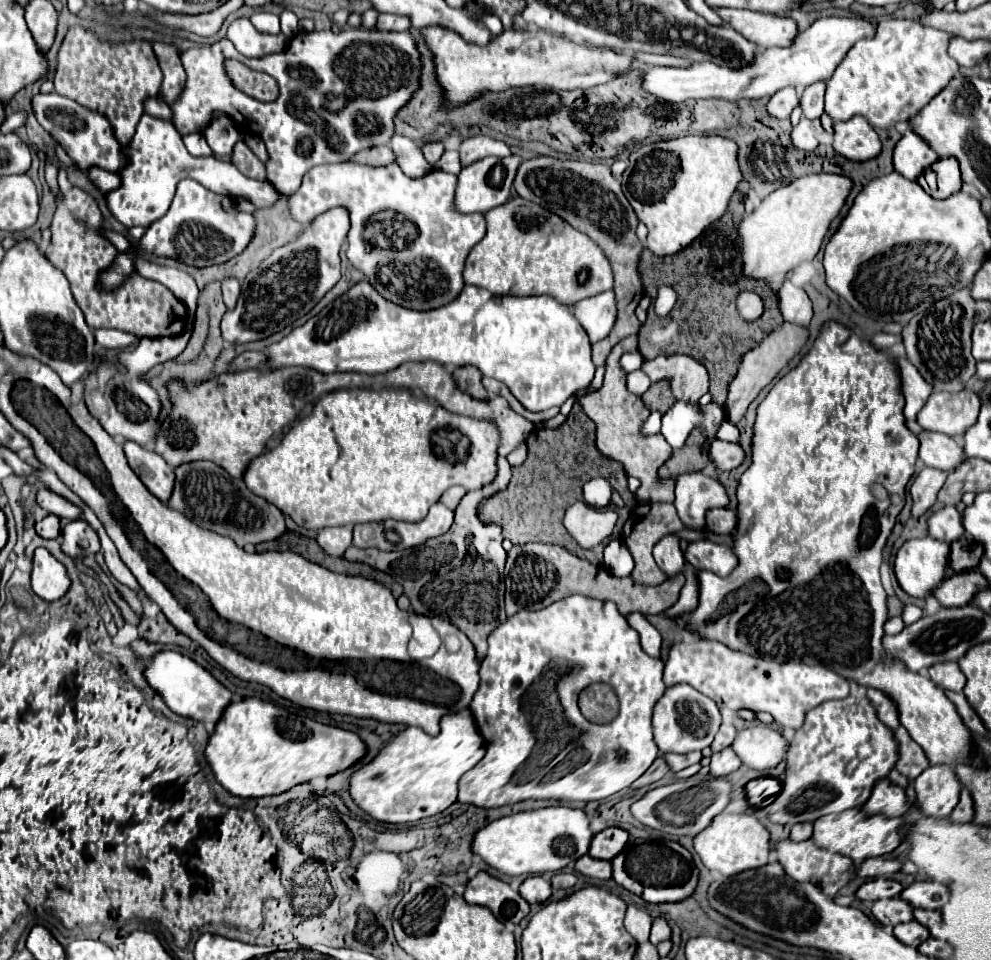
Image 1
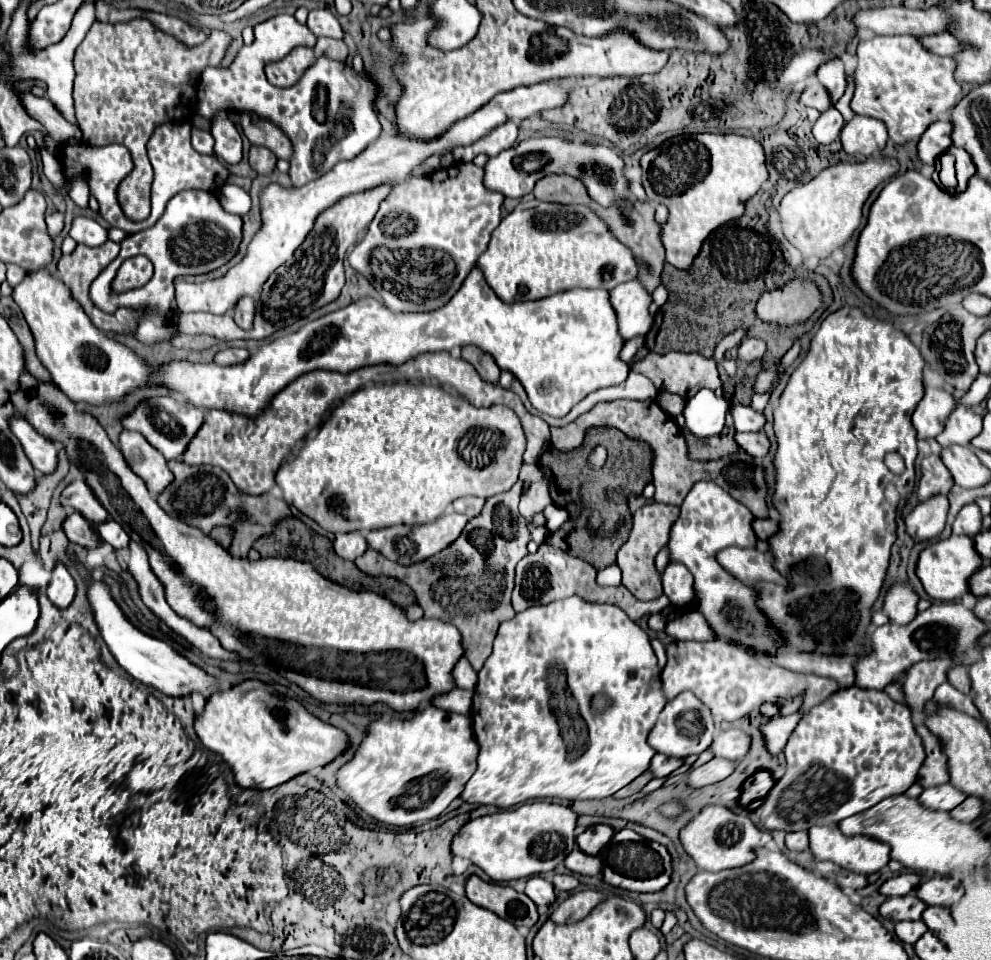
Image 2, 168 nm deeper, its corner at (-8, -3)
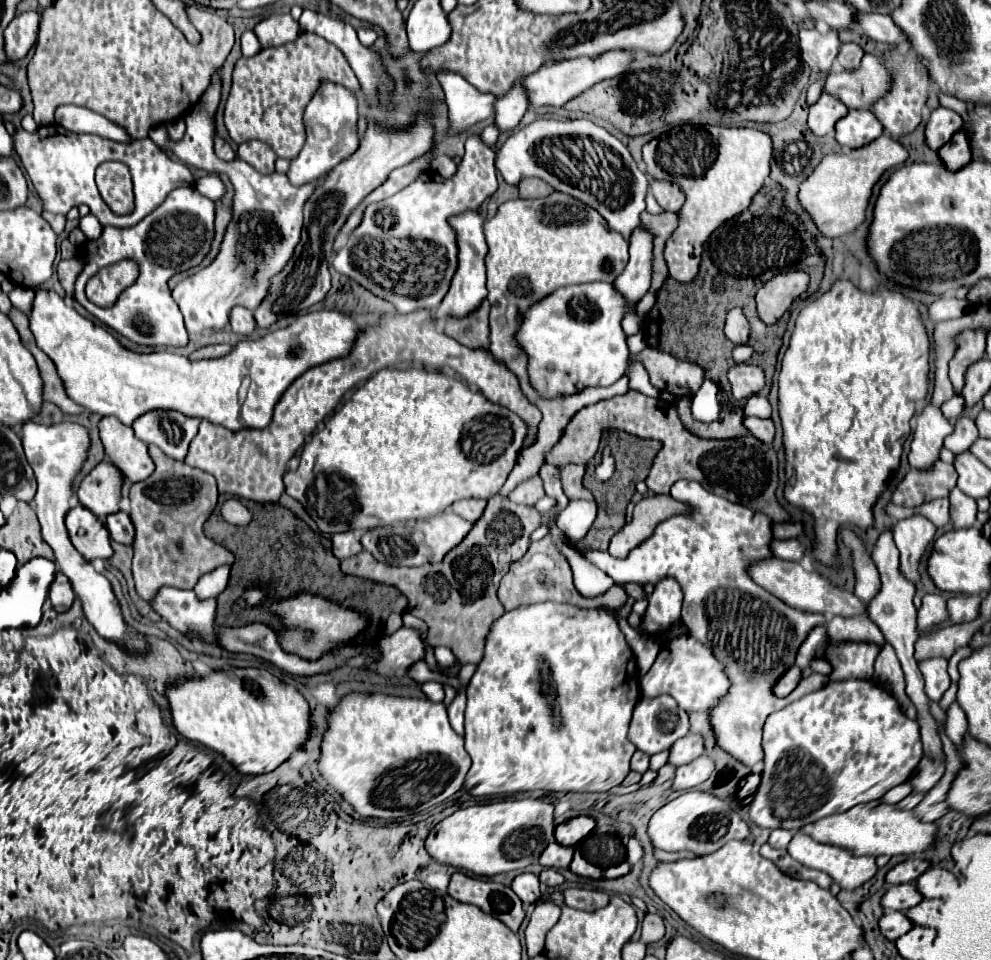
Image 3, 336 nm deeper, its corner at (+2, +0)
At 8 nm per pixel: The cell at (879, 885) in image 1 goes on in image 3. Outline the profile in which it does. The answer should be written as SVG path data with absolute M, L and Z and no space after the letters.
M918 857L906 859L906 861L898 863L894 869L888 871L888 875L886 875L886 883L900 885L900 883L916 881L928 867L930 867L930 863L924 861L924 859L918 859Z

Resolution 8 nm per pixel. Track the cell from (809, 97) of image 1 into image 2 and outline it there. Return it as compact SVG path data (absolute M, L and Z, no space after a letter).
M834 58L826 64L822 64L822 68L818 68L818 80L820 84L830 92L830 98L836 102L842 98L844 90L846 90L846 72L844 72L844 64L840 58Z

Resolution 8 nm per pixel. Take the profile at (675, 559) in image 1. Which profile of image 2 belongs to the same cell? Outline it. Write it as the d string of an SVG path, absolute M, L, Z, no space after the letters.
M668 562L662 574L664 594L670 598L670 604L676 608L686 608L692 602L692 576L684 564Z

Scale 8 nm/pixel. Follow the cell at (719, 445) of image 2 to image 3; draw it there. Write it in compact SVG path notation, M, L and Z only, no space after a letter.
M682 397L678 401L678 415L682 419L682 423L698 437L716 437L716 439L730 439L730 437L742 437L744 433L748 433L748 429L744 429L744 411L742 407L736 407L732 403L722 403L720 405L720 417L708 425L696 421L692 417L692 399L690 397Z

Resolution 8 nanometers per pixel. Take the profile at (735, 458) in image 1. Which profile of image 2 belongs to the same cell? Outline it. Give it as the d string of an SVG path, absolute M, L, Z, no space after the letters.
M750 432L750 434L736 434L734 436L734 440L736 440L736 444L738 444L738 448L740 450L744 450L748 456L752 456L752 458L762 458L762 456L766 456L766 452L768 452L768 440L766 440L766 436L762 434L762 432Z

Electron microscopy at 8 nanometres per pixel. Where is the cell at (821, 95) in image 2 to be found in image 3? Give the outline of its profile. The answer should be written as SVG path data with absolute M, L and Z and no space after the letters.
M864 53L858 69L830 73L824 83L824 91L840 97L848 109L870 109L890 89L892 73L872 53Z

